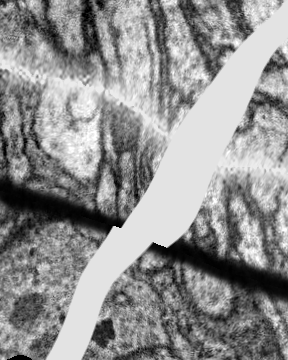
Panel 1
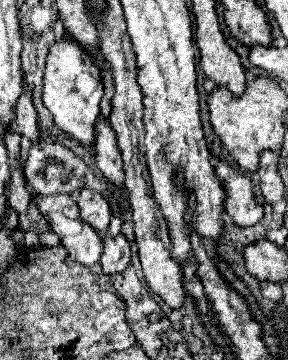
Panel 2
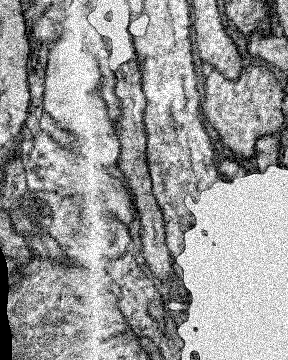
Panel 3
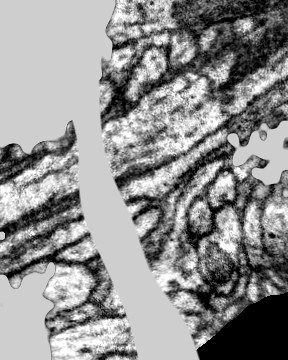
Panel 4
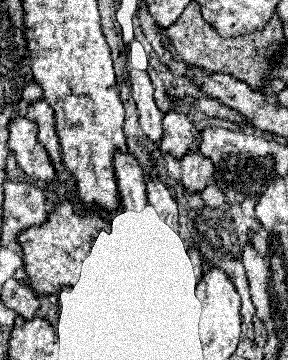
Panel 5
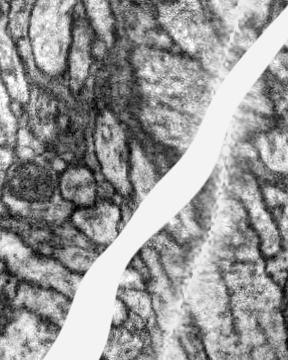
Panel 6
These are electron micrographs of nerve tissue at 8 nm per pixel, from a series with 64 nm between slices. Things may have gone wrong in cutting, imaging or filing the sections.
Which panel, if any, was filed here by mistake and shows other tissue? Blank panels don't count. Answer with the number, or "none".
none

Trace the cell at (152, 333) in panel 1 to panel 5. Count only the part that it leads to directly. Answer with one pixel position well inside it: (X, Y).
(249, 57)

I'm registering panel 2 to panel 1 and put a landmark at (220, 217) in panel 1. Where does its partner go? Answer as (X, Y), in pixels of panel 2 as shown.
(199, 170)

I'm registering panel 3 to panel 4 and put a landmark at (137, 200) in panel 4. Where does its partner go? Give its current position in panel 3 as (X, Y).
(126, 136)

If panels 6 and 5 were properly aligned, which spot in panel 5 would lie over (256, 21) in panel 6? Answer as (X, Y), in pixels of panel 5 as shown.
(20, 322)

